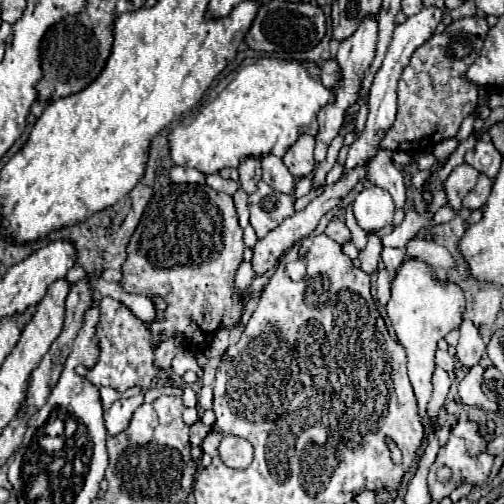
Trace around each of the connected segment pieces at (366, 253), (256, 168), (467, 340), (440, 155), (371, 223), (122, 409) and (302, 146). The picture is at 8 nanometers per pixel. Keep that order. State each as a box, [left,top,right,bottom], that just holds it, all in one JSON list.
[[358,234,382,274],[238,156,262,194],[456,320,486,368],[434,138,458,160],[352,186,396,232],[104,398,142,436],[282,134,316,178]]

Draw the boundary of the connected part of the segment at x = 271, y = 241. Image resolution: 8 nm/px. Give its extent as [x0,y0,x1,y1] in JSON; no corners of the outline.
[252,168,366,278]

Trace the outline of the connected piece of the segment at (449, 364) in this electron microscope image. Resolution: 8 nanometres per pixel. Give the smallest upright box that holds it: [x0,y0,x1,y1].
[436,350,456,374]

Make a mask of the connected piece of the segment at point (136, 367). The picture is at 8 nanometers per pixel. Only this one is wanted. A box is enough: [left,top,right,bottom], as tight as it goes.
[78,298,160,392]

